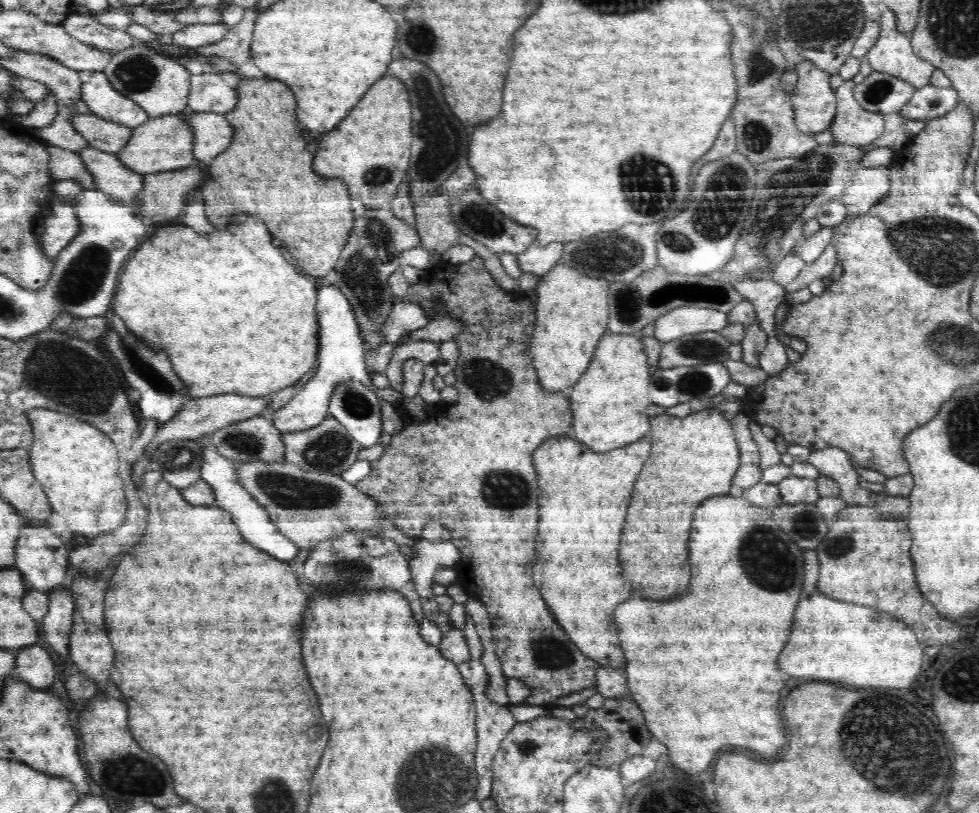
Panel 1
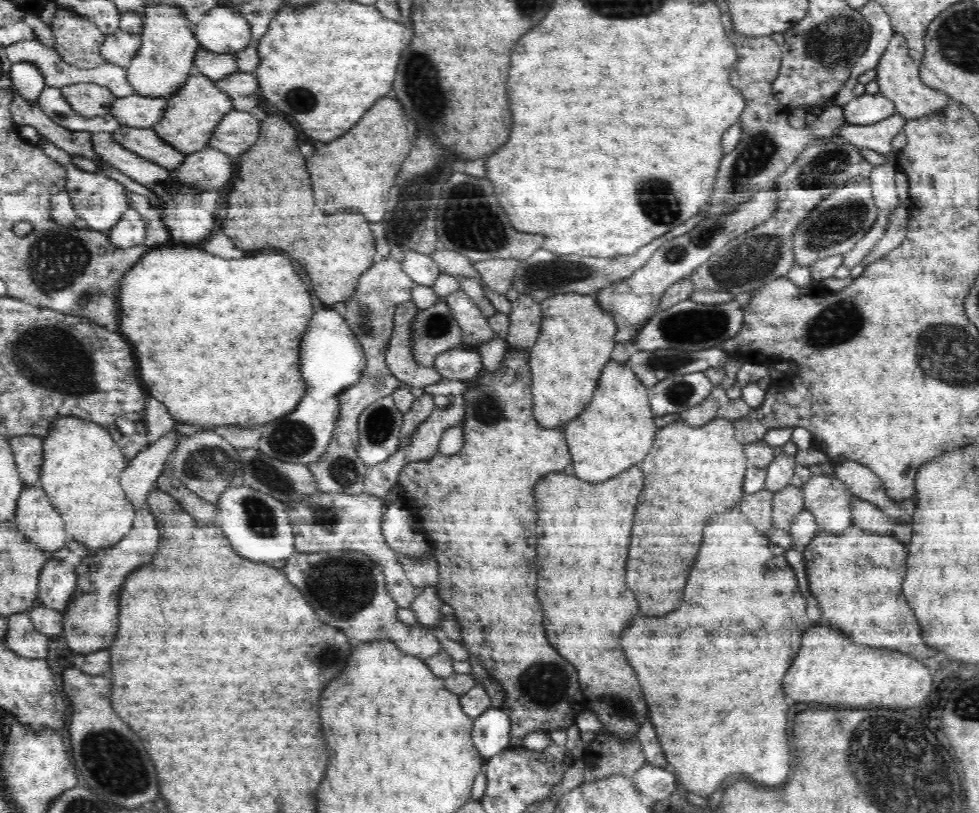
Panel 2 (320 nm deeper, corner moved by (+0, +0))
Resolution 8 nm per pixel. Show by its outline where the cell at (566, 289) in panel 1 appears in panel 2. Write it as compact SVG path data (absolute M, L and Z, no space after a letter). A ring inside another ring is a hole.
M570 292L557 293L541 302L543 321L540 334L534 346L529 350L529 367L532 369L533 414L538 423L544 427L563 428L570 420L578 417L584 404L592 400L600 372L608 364L614 350L614 336L617 326L611 312L603 309L592 294Z

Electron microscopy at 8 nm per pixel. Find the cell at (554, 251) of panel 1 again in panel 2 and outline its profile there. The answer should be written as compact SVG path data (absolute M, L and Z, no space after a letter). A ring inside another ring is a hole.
M496 258L474 262L474 268L480 273L480 281L498 294L505 294L516 278L516 268L523 260L517 258Z

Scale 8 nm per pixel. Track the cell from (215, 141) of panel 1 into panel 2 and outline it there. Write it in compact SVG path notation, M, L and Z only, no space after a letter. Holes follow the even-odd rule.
M231 110L220 120L208 142L210 151L220 152L230 158L239 158L256 144L260 134L260 121L249 112Z

